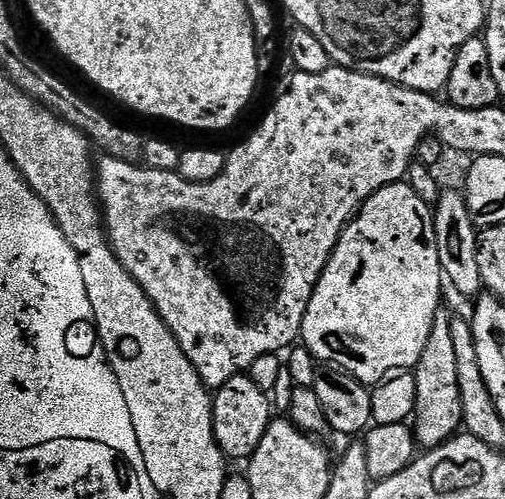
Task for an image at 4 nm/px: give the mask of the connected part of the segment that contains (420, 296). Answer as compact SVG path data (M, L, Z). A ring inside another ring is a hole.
M408 182L392 183L383 189L379 189L373 196L362 205L360 211L341 235L341 240L335 245L333 256L323 269L319 281L315 285L315 293L307 305L307 313L303 317L303 325L299 336L300 342L313 354L314 359L325 365L341 368L342 371L351 373L358 381L366 385L376 385L388 379L394 373L405 373L416 368L421 358L424 345L431 335L432 323L435 321L436 311L443 307L441 301L441 283L443 287L443 272L439 261L439 249L435 241L435 225L433 224L434 208L415 193L415 189L409 187Z

